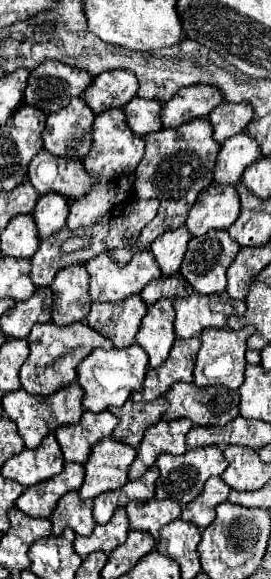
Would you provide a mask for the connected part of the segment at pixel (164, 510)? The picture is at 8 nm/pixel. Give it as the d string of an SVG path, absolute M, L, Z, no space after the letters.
M149 499L149 501L131 501L125 505L129 515L129 527L139 531L149 531L159 539L159 529L181 515L179 503L171 499Z

